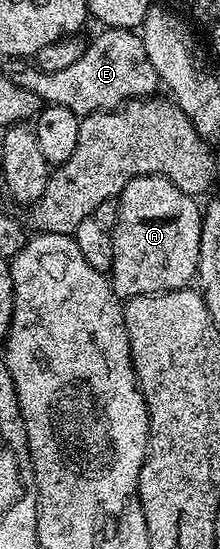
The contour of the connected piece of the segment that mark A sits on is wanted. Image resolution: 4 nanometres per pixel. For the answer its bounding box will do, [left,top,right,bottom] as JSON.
[110,174,202,300]

